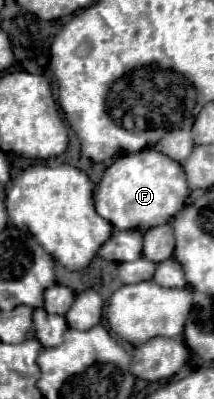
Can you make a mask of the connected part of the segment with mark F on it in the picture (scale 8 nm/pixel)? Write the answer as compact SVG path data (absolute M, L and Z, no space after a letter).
M150 146L140 152L124 154L106 168L100 184L96 186L96 210L116 230L148 230L150 226L162 226L170 222L170 218L185 205L192 191L188 186L184 164L166 158L166 154Z

